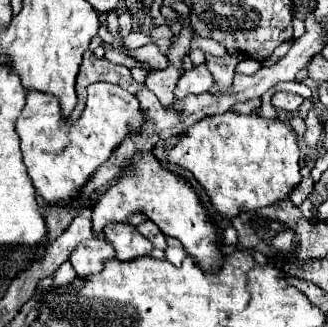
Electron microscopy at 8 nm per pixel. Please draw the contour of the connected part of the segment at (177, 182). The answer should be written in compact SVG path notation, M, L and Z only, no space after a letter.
M147 152L135 156L135 162L119 176L117 184L111 186L95 204L93 208L93 238L105 238L103 228L107 224L115 222L128 223L129 214L141 212L149 220L153 220L165 236L177 238L189 256L197 260L197 264L203 270L217 270L221 262L221 252L219 252L219 236L215 224L209 220L205 208L199 202L199 196L191 190L191 184L185 182L183 178L171 174L169 170L161 168L157 158Z

